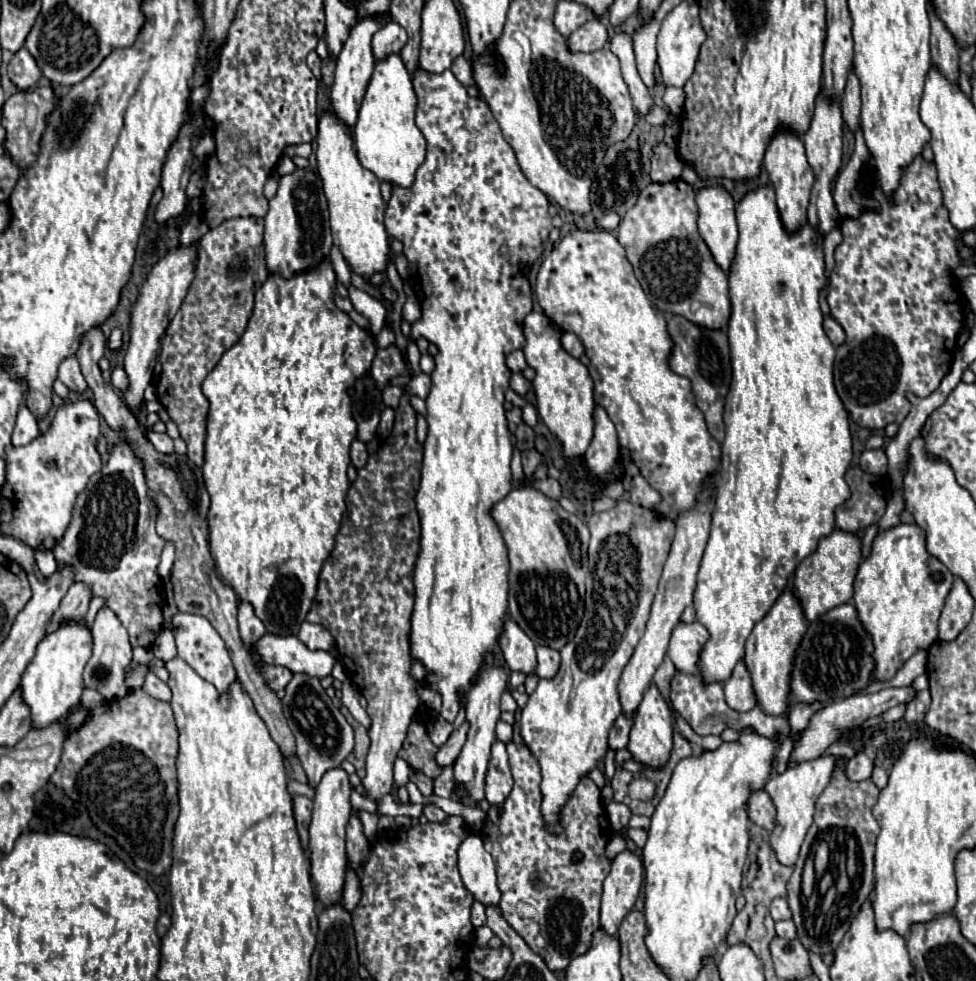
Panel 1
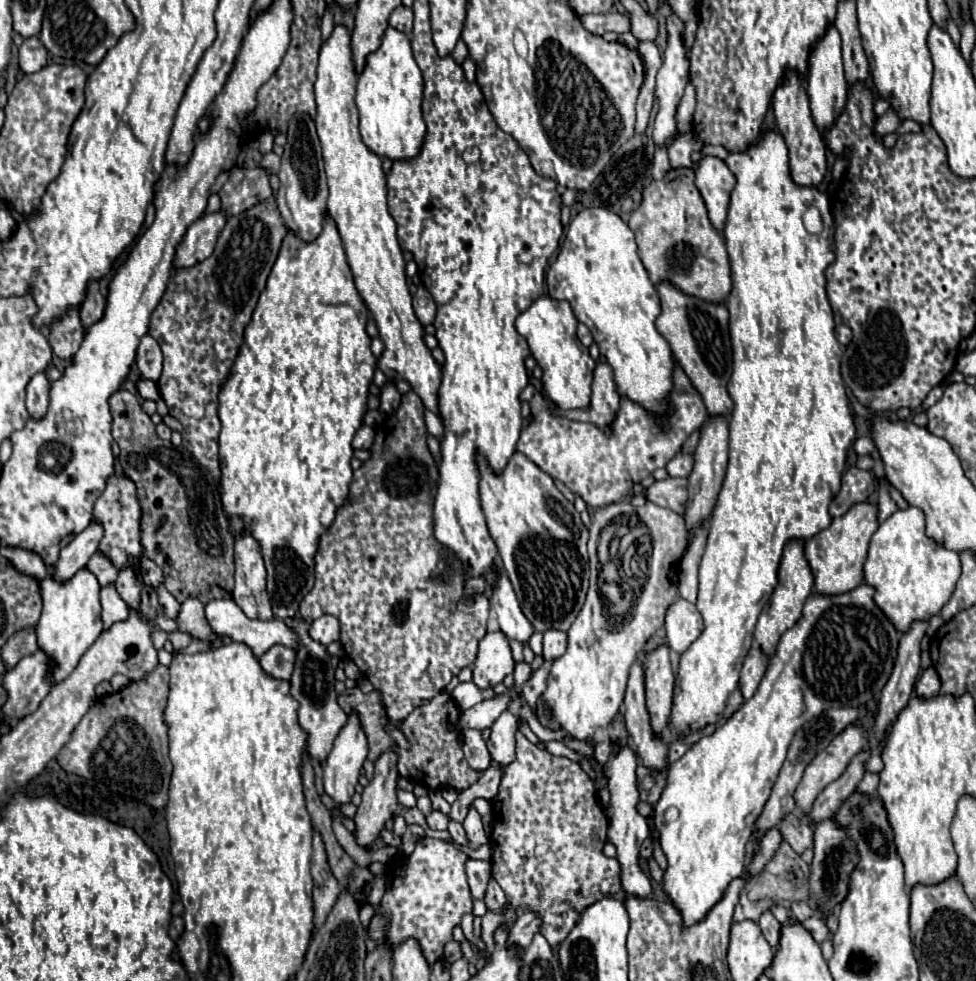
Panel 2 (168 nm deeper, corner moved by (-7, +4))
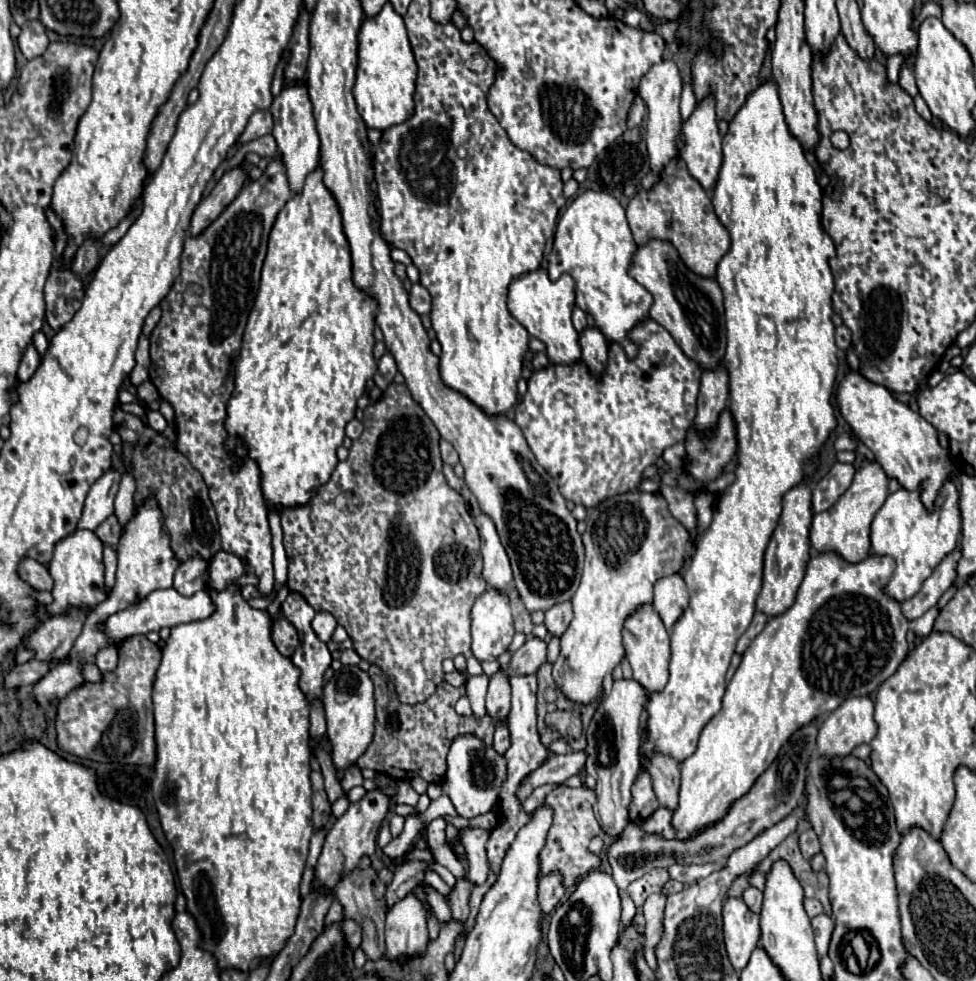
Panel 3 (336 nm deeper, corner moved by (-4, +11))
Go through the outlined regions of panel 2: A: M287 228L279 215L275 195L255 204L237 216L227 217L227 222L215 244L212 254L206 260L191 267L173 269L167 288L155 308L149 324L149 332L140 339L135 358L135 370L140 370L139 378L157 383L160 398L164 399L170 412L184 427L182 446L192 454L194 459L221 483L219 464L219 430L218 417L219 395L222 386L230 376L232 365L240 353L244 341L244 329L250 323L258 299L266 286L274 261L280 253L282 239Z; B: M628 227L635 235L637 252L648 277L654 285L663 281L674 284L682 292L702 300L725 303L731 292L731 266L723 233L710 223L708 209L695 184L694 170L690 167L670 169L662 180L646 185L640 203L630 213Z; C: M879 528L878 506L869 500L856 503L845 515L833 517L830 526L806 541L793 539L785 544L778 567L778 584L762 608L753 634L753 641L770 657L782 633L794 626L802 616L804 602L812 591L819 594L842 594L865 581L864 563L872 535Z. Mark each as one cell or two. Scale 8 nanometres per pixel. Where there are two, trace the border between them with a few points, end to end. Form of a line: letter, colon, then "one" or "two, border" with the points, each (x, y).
A: two, border (147, 334), (158, 344), (162, 355), (161, 372), (156, 380), (157, 382)
B: one
C: two, border (804, 542), (804, 554), (813, 576), (812, 587), (814, 589)

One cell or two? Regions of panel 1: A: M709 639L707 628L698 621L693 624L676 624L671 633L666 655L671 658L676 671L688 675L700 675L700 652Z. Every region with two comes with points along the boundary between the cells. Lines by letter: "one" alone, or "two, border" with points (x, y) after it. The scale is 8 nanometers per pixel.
A: one

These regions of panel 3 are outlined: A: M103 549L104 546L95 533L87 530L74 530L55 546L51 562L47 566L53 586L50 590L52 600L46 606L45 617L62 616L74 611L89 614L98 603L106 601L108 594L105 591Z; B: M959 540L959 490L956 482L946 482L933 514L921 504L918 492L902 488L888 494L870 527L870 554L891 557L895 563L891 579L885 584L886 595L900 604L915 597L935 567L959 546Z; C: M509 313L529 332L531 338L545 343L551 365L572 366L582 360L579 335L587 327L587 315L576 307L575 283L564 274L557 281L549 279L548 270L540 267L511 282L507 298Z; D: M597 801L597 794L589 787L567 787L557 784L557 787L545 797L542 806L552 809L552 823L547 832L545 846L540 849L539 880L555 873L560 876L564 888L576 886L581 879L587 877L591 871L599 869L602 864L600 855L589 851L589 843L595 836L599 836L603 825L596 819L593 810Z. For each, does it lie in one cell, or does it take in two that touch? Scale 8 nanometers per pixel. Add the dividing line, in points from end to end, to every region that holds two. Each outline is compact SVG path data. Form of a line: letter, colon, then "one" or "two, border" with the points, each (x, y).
A: one
B: one
C: two, border (575, 306), (571, 312), (571, 322), (579, 334)
D: one

